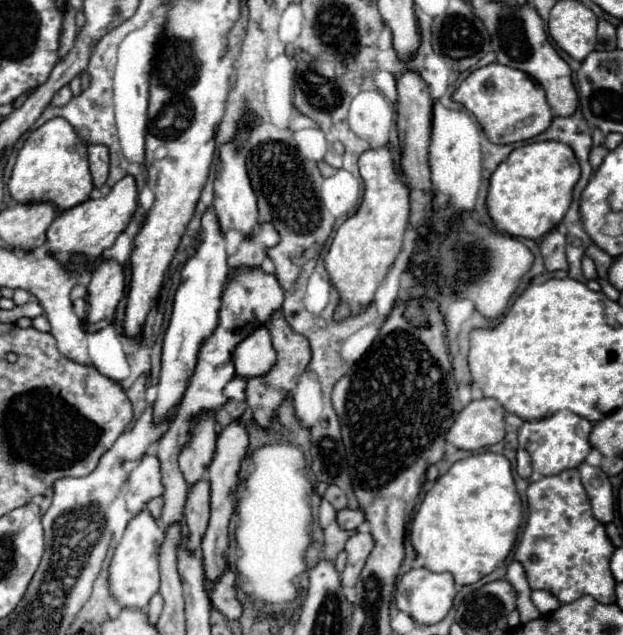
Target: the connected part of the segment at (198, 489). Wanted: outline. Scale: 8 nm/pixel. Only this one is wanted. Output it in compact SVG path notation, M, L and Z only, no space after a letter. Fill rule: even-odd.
M203 479L189 489L187 503L185 503L185 525L187 525L187 539L185 547L191 553L197 553L201 547L201 539L205 535L209 523L209 483Z

